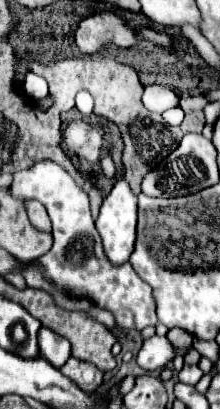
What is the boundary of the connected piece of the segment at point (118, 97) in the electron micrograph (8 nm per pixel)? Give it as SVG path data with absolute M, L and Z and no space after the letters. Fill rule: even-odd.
M96 58L96 60L62 60L56 62L52 66L42 66L42 64L32 64L32 68L36 74L40 72L50 86L50 96L52 96L52 106L50 110L54 112L68 112L72 110L72 102L74 96L80 90L88 90L94 98L96 104L96 116L102 116L106 120L112 120L122 134L124 140L124 152L122 152L122 162L124 162L124 180L130 184L132 192L140 192L140 180L142 176L148 172L148 168L152 170L158 162L162 162L170 150L174 150L180 144L180 138L188 132L202 132L204 128L204 114L202 110L192 110L186 112L184 122L182 122L182 130L174 128L174 132L170 132L168 124L162 120L162 116L152 114L144 108L142 104L142 90L144 86L138 80L138 74L134 72L134 68L120 64L116 60L108 60L108 58Z

